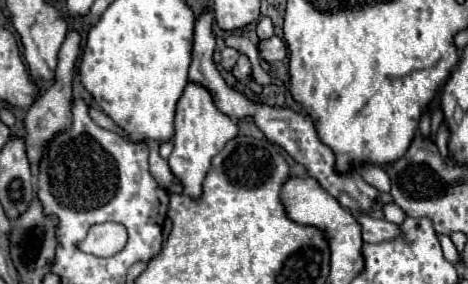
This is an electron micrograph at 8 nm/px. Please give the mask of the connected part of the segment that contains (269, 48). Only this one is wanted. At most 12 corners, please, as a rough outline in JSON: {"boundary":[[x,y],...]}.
{"boundary":[[277,35],[259,41],[259,59],[281,61],[287,55]]}

